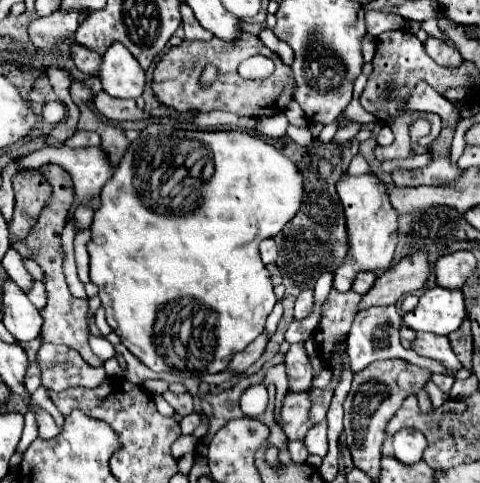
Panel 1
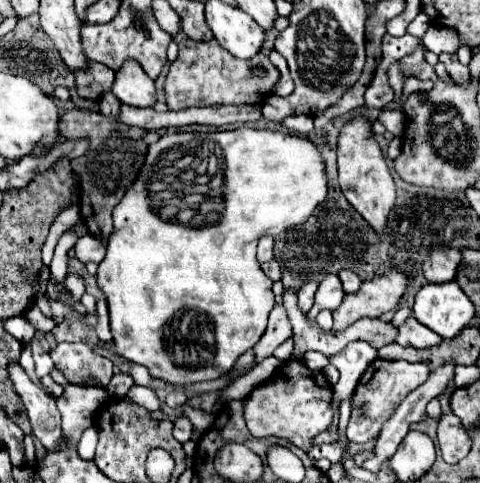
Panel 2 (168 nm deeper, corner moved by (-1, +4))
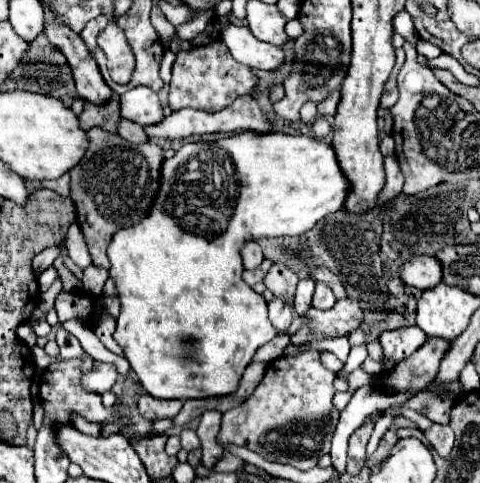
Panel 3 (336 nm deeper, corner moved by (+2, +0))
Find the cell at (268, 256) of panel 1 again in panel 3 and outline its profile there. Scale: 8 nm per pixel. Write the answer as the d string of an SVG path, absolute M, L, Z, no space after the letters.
M254 241L244 243L244 247L240 249L240 255L242 255L244 269L256 269L256 267L262 263L262 259L264 259L260 245L254 243Z

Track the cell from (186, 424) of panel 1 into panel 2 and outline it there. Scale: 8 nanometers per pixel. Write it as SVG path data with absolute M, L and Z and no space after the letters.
M185 415L177 417L177 421L175 421L175 429L173 429L173 435L175 435L175 439L177 439L179 443L185 443L185 441L191 439L191 435L193 435L193 425L191 425L191 421L189 421Z

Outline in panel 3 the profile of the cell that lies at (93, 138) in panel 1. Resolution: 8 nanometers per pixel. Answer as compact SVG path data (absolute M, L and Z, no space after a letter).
M68 173L64 177L56 179L56 181L42 181L42 185L48 187L48 189L52 189L52 191L56 191L62 197L70 195L70 177L68 177Z

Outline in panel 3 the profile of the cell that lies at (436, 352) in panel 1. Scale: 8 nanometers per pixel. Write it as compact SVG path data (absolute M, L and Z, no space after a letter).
M404 327L396 331L384 331L378 337L378 341L386 359L402 361L410 357L426 341L426 335L420 331L420 327Z

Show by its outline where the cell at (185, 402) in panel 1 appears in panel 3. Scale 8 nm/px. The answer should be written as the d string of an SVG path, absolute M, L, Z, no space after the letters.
M140 395L138 399L138 411L142 417L154 421L154 419L172 419L182 409L180 401L158 401L150 395Z

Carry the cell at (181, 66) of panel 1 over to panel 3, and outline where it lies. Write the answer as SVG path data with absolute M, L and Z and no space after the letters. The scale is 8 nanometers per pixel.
M214 41L204 47L194 47L190 51L180 51L172 67L170 81L170 107L172 111L190 107L190 109L208 109L216 111L228 107L236 97L246 95L254 89L258 77L244 65L240 65L222 41Z

